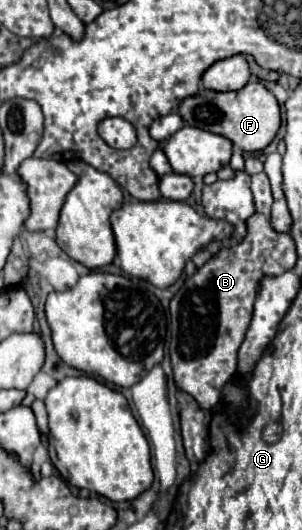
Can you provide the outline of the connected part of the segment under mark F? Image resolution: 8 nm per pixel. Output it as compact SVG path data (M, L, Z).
M246 83L238 91L210 91L200 89L196 95L190 95L180 101L178 115L184 125L200 127L210 133L218 133L230 139L242 151L260 151L264 149L280 129L280 107L276 97L260 83Z

